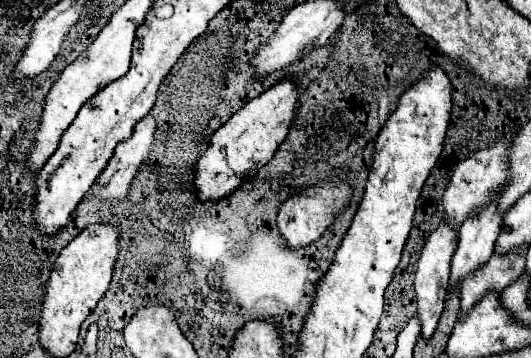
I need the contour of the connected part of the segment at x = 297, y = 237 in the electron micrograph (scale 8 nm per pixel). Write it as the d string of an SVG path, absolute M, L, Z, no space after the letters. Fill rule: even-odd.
M324 183L320 187L300 191L298 195L290 197L280 207L280 213L278 213L278 229L280 229L282 237L286 239L288 247L296 249L296 247L304 247L308 243L314 243L316 239L320 239L320 235L326 231L326 227L330 227L334 217L344 211L344 205L348 203L350 195L352 195L352 191L344 183L340 183L340 185Z

